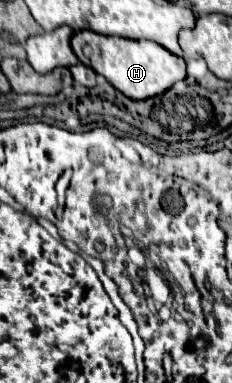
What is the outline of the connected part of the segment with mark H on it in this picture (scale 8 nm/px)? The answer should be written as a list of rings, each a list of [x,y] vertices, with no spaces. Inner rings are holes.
[[[91,30],[75,32],[71,40],[73,52],[77,58],[93,68],[97,74],[105,76],[119,92],[123,92],[131,100],[147,100],[169,90],[177,80],[185,80],[185,60],[181,56],[171,54],[167,48],[147,40],[127,40],[127,38],[109,38]]]

